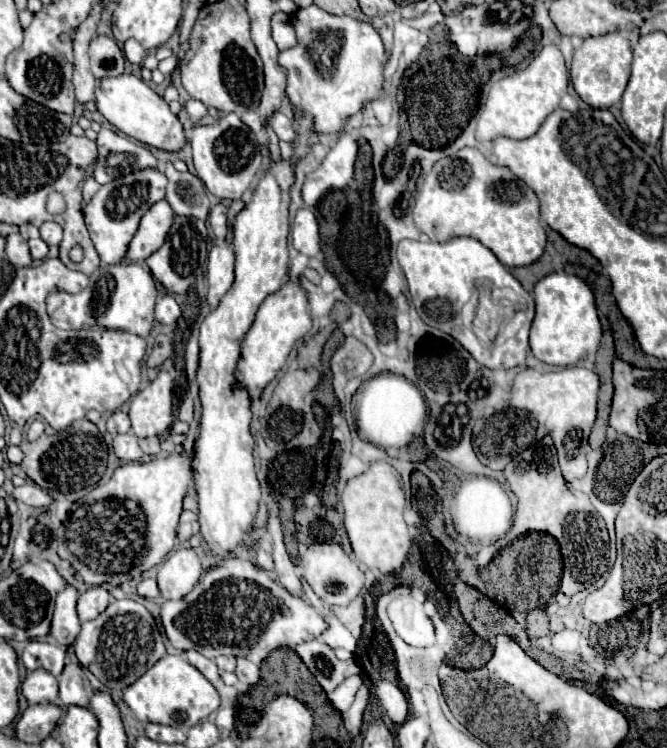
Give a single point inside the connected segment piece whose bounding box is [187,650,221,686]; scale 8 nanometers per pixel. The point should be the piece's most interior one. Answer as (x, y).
(207, 667)

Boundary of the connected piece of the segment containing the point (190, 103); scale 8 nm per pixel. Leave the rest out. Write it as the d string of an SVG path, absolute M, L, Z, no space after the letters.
M187 100L187 104L185 104L185 110L187 110L187 114L191 116L191 122L195 122L195 120L199 120L201 116L205 116L205 112L207 112L207 108L199 102L199 100Z

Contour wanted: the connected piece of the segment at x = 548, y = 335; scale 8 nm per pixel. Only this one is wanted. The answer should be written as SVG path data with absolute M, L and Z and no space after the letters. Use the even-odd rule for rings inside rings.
M553 272L535 284L533 296L535 318L529 334L529 346L537 360L549 366L565 368L597 352L601 342L601 322L597 316L593 292L581 278Z

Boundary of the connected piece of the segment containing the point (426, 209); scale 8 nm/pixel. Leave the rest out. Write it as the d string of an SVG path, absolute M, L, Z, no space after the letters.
M463 148L433 166L417 192L413 218L417 228L431 240L447 242L455 236L471 236L509 268L533 264L547 242L535 192L509 168L491 164L477 148Z

